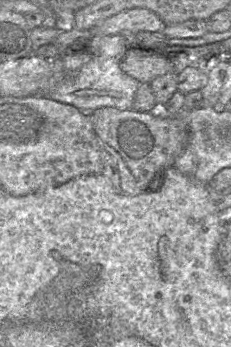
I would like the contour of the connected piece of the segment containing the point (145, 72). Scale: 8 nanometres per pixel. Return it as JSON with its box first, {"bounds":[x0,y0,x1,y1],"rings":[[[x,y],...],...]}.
{"bounds":[120,48,177,84],"rings":[[[130,48],[126,52],[120,68],[140,84],[150,84],[158,76],[177,71],[174,64],[161,54],[147,53],[139,48]]]}

